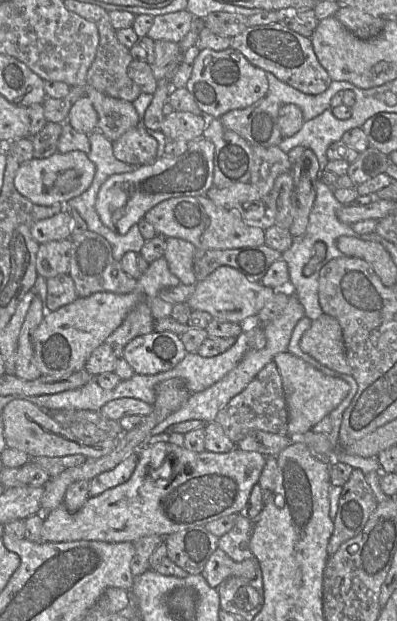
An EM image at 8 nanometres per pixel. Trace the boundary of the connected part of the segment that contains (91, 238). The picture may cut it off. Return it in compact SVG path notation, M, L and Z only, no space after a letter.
M86 230L72 240L69 275L72 278L78 297L88 297L97 292L127 294L137 286L137 279L132 278L113 257L110 243L101 235Z

